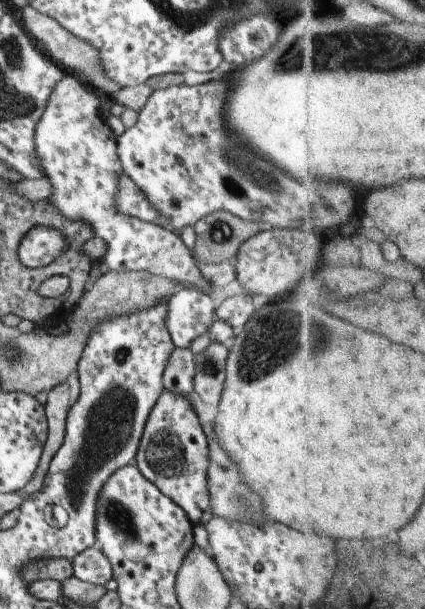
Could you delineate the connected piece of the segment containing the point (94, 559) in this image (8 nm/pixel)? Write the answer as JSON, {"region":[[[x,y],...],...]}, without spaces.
{"region":[[[92,545],[79,551],[71,560],[73,576],[80,581],[103,586],[111,578],[111,567],[100,547]]]}

